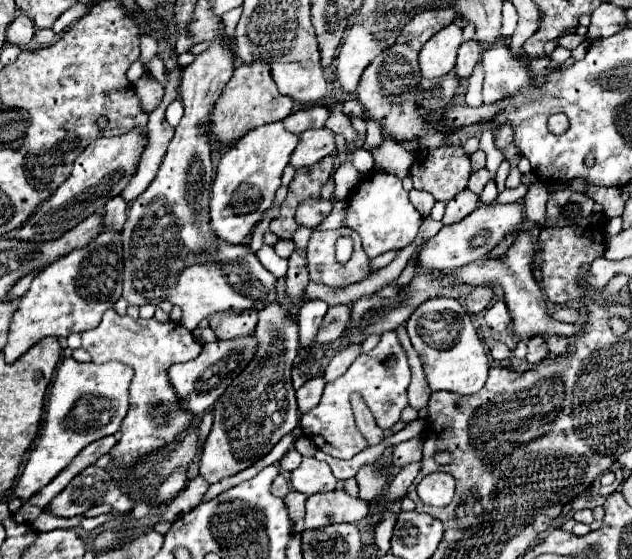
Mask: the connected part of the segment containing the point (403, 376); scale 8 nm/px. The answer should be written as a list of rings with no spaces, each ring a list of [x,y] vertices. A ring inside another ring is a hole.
[[[387,331],[381,335],[379,345],[369,351],[361,353],[353,365],[337,377],[333,383],[325,385],[323,397],[317,407],[301,415],[301,427],[305,435],[327,455],[337,457],[337,459],[351,459],[355,453],[365,449],[365,445],[351,445],[351,395],[361,395],[367,407],[373,411],[373,417],[381,429],[391,429],[397,421],[401,411],[407,407],[407,387],[411,379],[411,367],[407,353],[397,337],[395,331]]]

